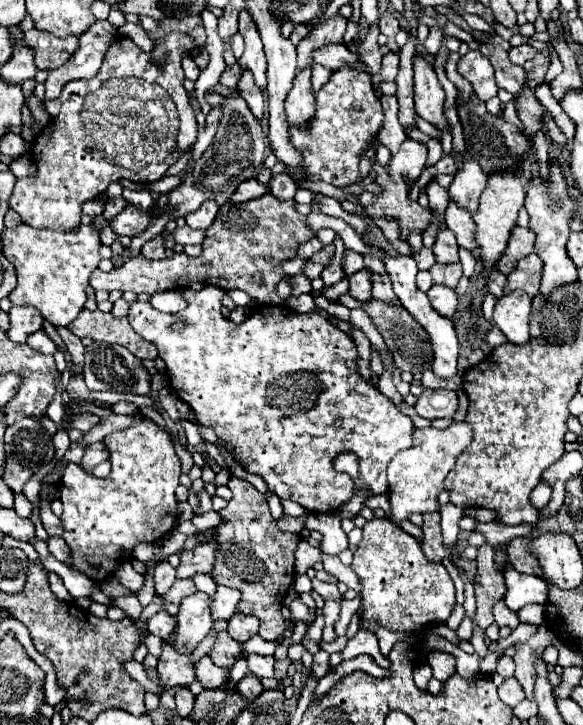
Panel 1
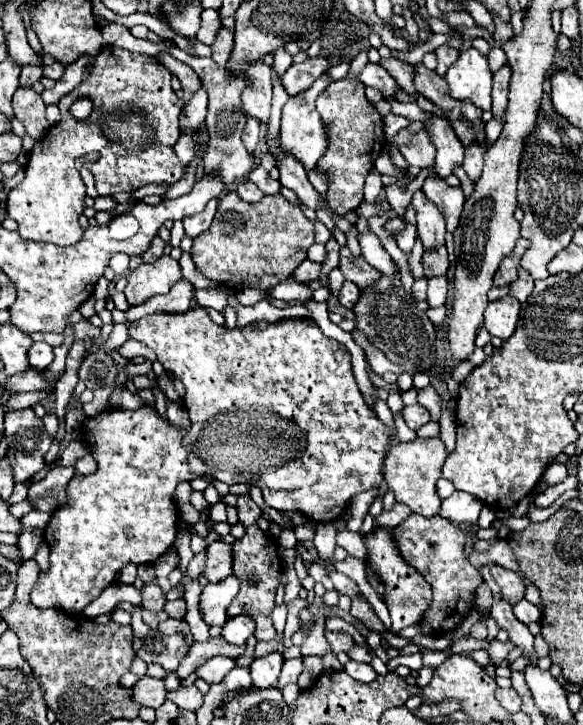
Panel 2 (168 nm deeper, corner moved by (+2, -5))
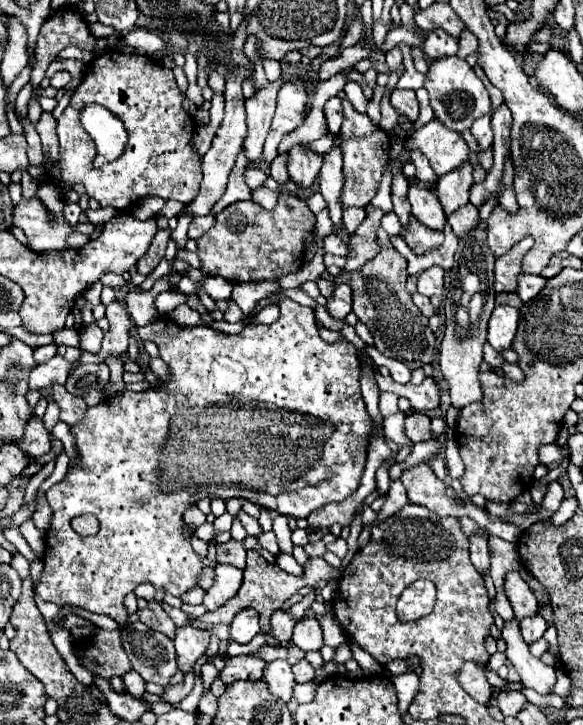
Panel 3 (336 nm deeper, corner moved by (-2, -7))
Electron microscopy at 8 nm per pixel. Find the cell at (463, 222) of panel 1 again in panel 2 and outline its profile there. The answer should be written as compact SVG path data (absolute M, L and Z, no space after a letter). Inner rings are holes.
M434 171L426 177L424 185L422 185L424 195L436 203L436 207L442 211L444 219L446 219L446 229L454 231L462 213L462 205L464 205L464 195L460 187L450 187L446 185L444 179L440 179Z

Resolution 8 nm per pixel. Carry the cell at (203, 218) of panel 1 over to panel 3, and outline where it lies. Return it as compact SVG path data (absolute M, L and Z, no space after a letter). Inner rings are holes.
M210 213L210 215L204 215L204 217L194 217L192 223L190 223L190 229L188 229L188 237L190 239L198 239L202 237L212 225L214 225L216 217Z

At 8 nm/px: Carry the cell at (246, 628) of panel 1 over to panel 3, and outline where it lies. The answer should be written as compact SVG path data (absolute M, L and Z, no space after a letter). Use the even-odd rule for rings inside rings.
M244 609L240 611L234 621L230 623L230 637L232 641L244 645L250 643L254 635L260 633L260 625L258 625L258 615L252 609Z

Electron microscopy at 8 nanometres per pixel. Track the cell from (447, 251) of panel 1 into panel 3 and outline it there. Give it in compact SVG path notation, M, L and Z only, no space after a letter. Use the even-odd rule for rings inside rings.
M410 187L408 199L412 203L412 215L424 227L428 227L432 231L444 231L446 215L444 215L444 209L440 207L440 199L436 199L434 191Z

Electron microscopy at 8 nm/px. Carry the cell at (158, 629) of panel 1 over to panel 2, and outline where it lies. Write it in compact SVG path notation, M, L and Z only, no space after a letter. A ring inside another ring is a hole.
M166 619L166 621L162 621L162 623L158 625L158 631L160 631L160 633L164 633L164 635L176 635L176 633L180 633L180 635L184 635L184 637L188 639L188 643L190 643L190 645L194 643L194 637L192 637L190 627L188 627L188 623L186 623L186 621Z

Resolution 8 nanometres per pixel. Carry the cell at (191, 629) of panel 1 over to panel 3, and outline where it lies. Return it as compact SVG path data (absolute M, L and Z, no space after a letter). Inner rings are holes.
M142 621L122 629L122 645L132 661L132 669L136 669L144 681L166 687L168 679L178 671L172 639L148 629Z

